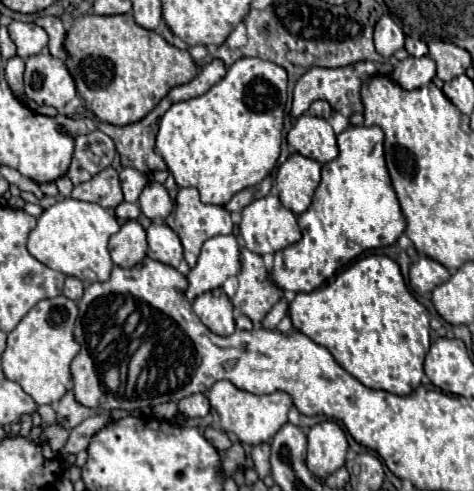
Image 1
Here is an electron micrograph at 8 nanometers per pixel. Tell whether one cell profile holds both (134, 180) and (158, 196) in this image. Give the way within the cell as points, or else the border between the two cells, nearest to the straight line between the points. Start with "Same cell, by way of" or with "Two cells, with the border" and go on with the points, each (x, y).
Two cells, with the border (138, 203), (140, 195), (144, 190), (144, 187), (146, 187), (146, 185), (150, 181)

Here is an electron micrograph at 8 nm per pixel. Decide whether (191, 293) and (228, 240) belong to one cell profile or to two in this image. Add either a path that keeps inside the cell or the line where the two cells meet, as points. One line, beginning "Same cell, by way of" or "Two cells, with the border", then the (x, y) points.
Same cell, by way of (196, 285), (204, 265), (214, 246)

